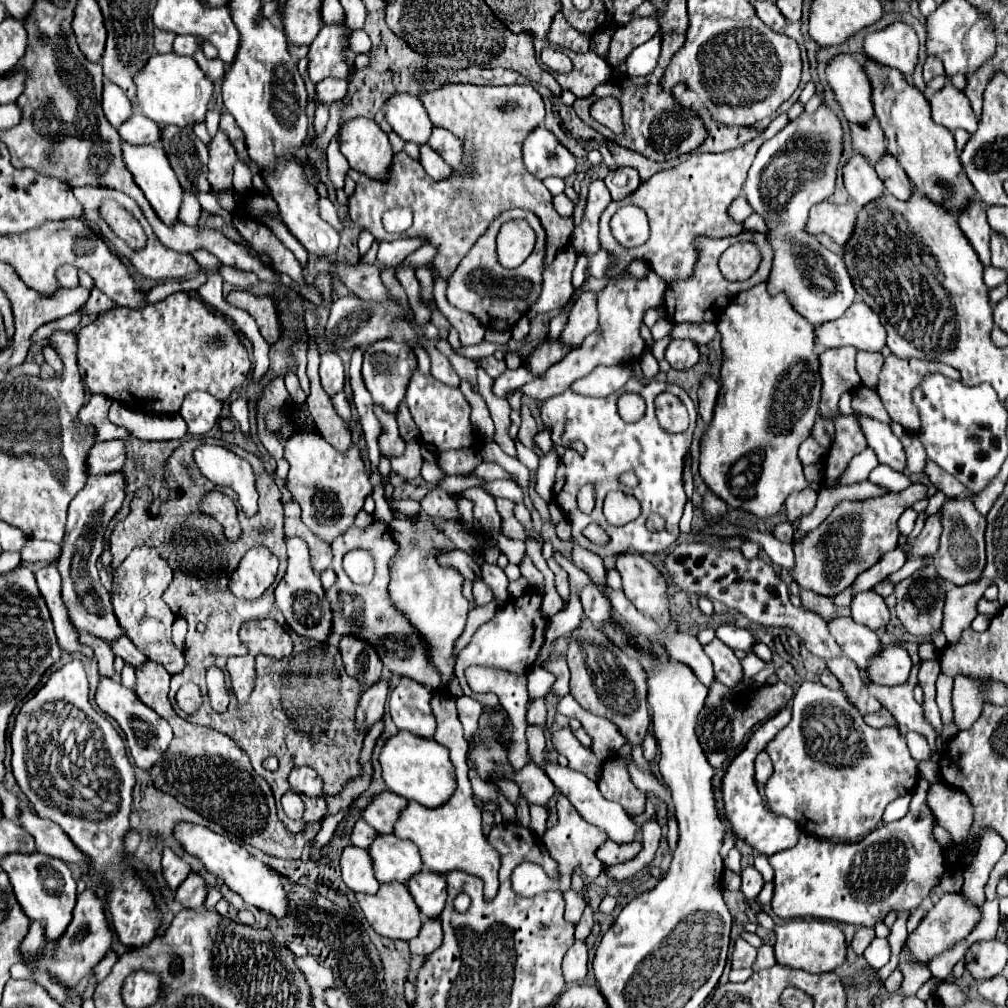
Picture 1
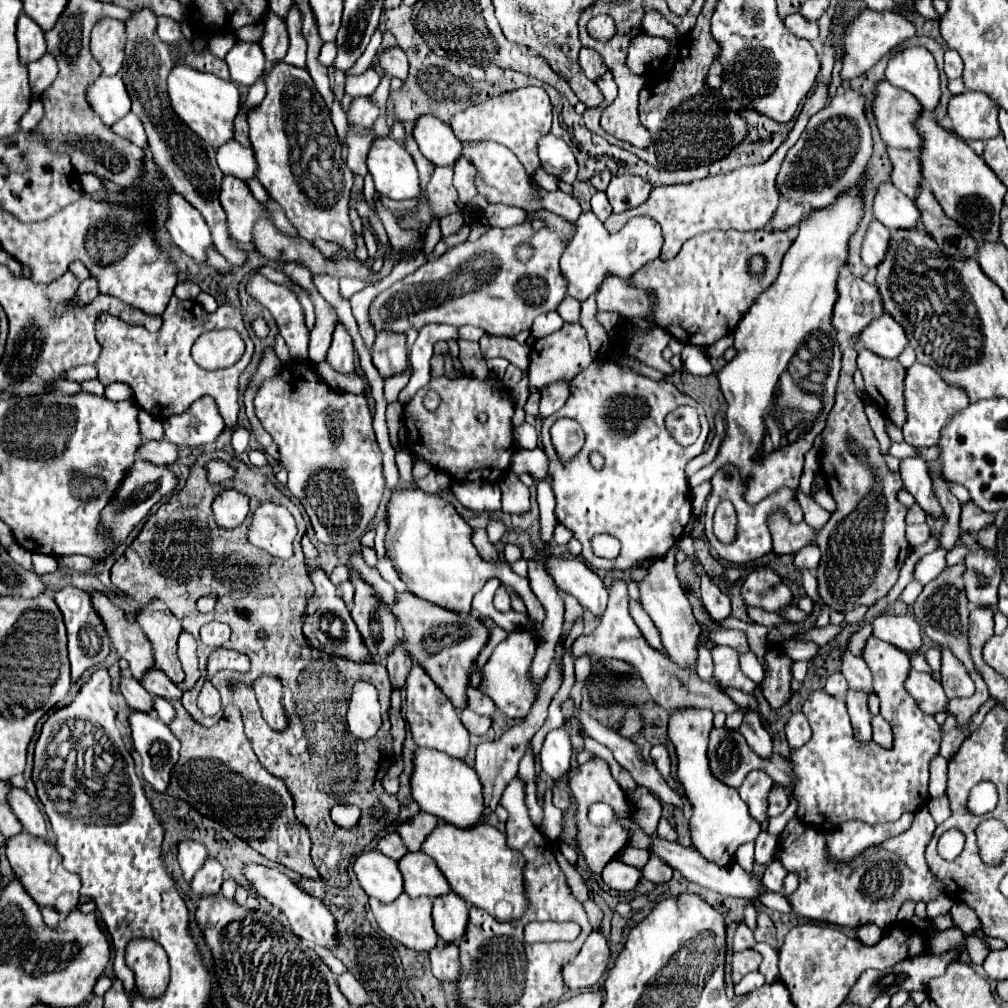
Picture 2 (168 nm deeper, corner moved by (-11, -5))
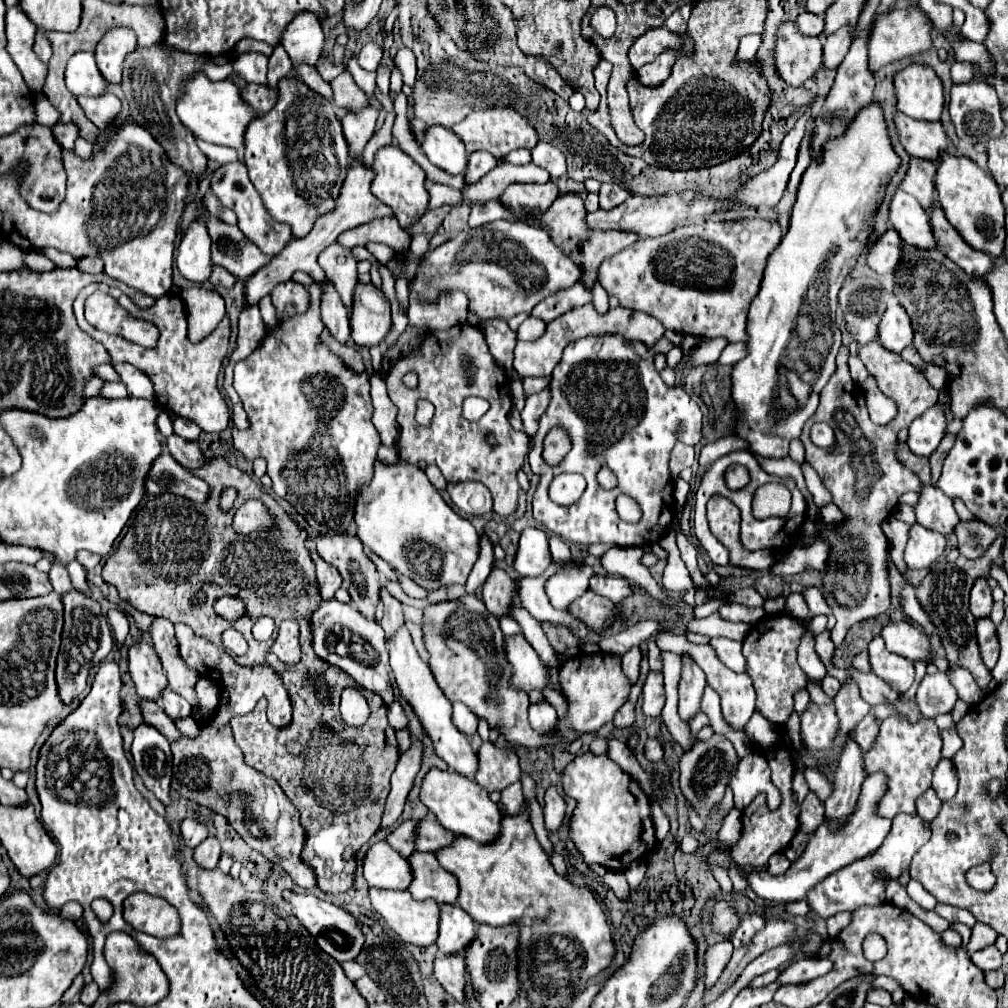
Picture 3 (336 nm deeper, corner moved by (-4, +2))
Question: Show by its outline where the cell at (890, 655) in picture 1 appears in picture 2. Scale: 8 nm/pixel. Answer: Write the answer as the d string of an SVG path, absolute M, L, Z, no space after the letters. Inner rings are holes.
M912 671L912 675L908 675L906 687L924 713L936 715L940 711L946 711L948 697L946 697L942 685L936 679L932 679L932 675Z

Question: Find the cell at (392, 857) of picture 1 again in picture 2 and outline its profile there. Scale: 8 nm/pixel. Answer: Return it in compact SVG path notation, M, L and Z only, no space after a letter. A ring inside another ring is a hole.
M422 851L404 855L404 859L400 859L400 871L404 877L404 891L412 899L422 895L434 899L450 893L450 885L436 861Z

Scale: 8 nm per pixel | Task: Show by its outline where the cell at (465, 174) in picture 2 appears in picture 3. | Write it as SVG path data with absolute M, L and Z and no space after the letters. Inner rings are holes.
M473 152L473 154L469 154L469 164L467 164L467 170L465 170L465 182L467 184L477 182L481 176L485 176L495 166L497 166L497 160L489 152Z

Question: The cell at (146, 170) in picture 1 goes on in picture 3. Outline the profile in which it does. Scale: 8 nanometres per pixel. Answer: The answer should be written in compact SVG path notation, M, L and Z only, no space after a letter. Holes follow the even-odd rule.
M195 218L181 232L181 242L177 248L177 268L187 280L203 284L211 274L211 266L211 238L205 224Z

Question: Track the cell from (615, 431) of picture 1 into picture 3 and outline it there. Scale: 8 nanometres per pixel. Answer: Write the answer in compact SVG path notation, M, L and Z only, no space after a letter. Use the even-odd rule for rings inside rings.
M603 334L603 336L587 336L573 344L569 344L563 352L561 362L555 366L551 376L551 404L539 420L539 430L533 436L533 446L529 452L529 464L535 474L541 476L541 482L533 494L533 516L539 520L547 530L561 536L565 542L573 542L579 546L585 544L613 544L613 546L651 546L657 544L671 528L671 520L675 516L675 498L673 498L673 478L669 472L669 454L677 440L695 446L701 440L701 424L703 414L699 406L683 392L681 386L667 386L659 372L653 366L651 350L641 342L625 340L617 334ZM553 426L565 426L575 440L571 452L563 458L559 466L547 466L541 458L543 438ZM601 466L611 468L617 476L617 486L613 490L605 490L597 482L597 472ZM561 472L577 472L587 480L587 488L583 496L571 506L559 506L551 502L547 496L547 488L551 480ZM619 494L631 496L643 516L639 522L623 522L615 510L615 500Z

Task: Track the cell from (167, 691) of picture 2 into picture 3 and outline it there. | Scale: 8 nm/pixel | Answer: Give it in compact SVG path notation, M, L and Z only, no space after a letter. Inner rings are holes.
M165 688L165 692L161 692L157 702L165 710L165 714L173 720L179 718L179 716L189 716L191 714L191 704L185 698L177 696L177 692L173 692L169 688Z

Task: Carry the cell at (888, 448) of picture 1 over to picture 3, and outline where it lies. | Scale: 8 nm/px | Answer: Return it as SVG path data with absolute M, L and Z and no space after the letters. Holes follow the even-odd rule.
M921 484L915 512L917 512L919 524L941 534L953 532L955 524L959 522L959 516L955 514L951 498L945 496L939 488L927 486L927 484Z

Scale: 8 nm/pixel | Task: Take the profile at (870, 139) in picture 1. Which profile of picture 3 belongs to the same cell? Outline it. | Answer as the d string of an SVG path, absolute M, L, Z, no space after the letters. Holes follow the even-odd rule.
M909 156L909 168L899 184L899 190L905 190L907 194L915 196L925 210L931 208L935 202L935 188L933 188L933 178L935 178L937 166L929 160L917 160L917 156Z

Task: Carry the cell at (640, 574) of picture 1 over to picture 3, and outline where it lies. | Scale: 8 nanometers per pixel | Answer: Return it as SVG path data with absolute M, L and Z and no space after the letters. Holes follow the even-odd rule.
M681 654L681 658L683 668L679 680L679 716L683 720L689 720L699 712L699 702L705 688L705 674L691 656Z

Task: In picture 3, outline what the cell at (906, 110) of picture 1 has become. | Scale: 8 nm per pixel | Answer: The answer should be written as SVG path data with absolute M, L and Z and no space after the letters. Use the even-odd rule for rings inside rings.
M941 152L937 176L935 176L937 202L941 204L947 220L975 250L989 256L1003 254L1005 242L1005 212L999 196L999 188L993 176L967 156L955 156L953 152Z

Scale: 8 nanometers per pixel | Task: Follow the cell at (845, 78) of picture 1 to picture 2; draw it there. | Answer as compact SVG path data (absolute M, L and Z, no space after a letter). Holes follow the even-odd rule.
M888 81L878 85L874 115L880 135L890 147L910 149L916 153L922 151L922 135L916 131L916 119L922 111L924 109L912 95L892 87Z

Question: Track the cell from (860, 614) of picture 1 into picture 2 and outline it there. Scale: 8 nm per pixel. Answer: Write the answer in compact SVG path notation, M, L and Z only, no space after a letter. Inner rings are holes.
M880 615L874 623L874 637L892 643L904 653L914 653L922 647L922 631L914 617Z

